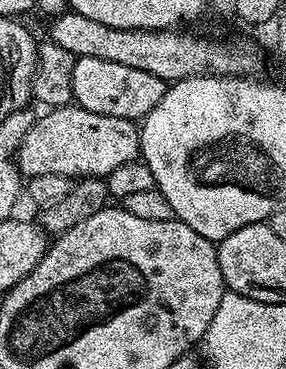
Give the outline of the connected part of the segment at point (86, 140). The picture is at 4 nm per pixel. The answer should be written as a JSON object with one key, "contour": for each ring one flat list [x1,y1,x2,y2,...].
{"contour":[[70,103,65,108,45,111,26,130,22,146,16,151,21,177,62,174,73,178,107,178,118,166,140,156,140,129,137,121,94,114]]}

